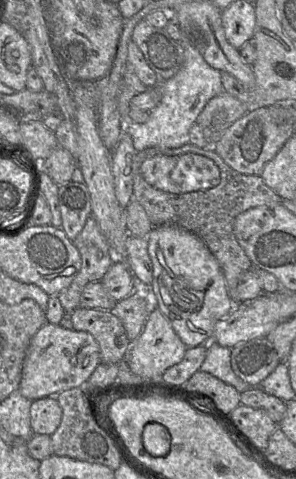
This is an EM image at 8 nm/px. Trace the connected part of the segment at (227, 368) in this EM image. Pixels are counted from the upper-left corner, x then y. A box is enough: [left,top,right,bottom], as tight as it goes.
[200,341,252,393]

